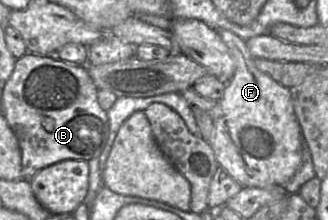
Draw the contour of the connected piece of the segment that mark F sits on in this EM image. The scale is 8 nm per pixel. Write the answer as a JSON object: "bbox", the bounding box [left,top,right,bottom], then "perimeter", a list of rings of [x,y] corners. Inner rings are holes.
{"bbox":[209,30,304,187],"perimeter":[[[229,30],[216,31],[236,64],[234,77],[226,84],[223,97],[209,112],[214,125],[210,145],[216,160],[243,187],[284,185],[299,169],[304,148],[291,91],[257,69],[245,40]]]}

